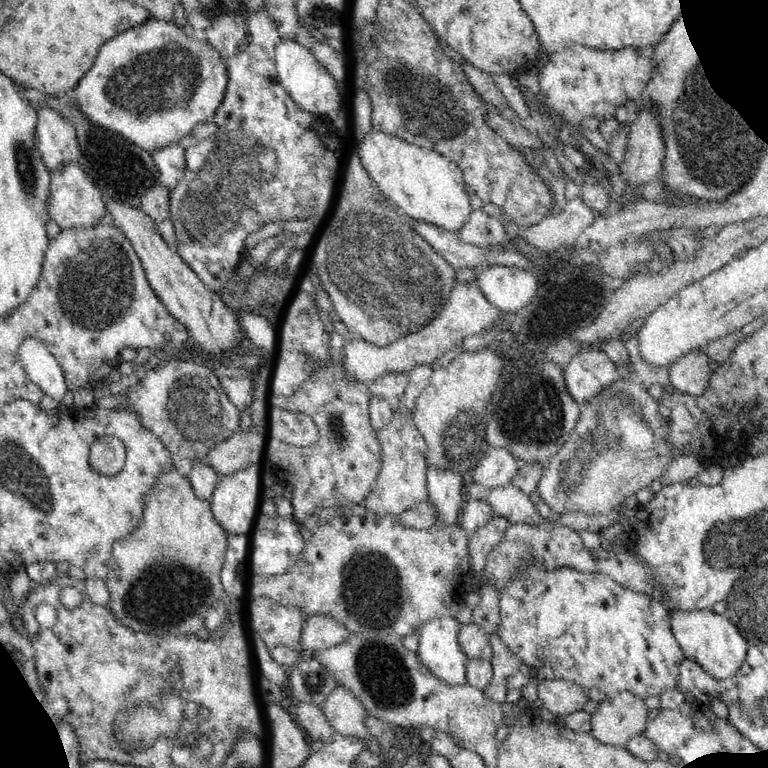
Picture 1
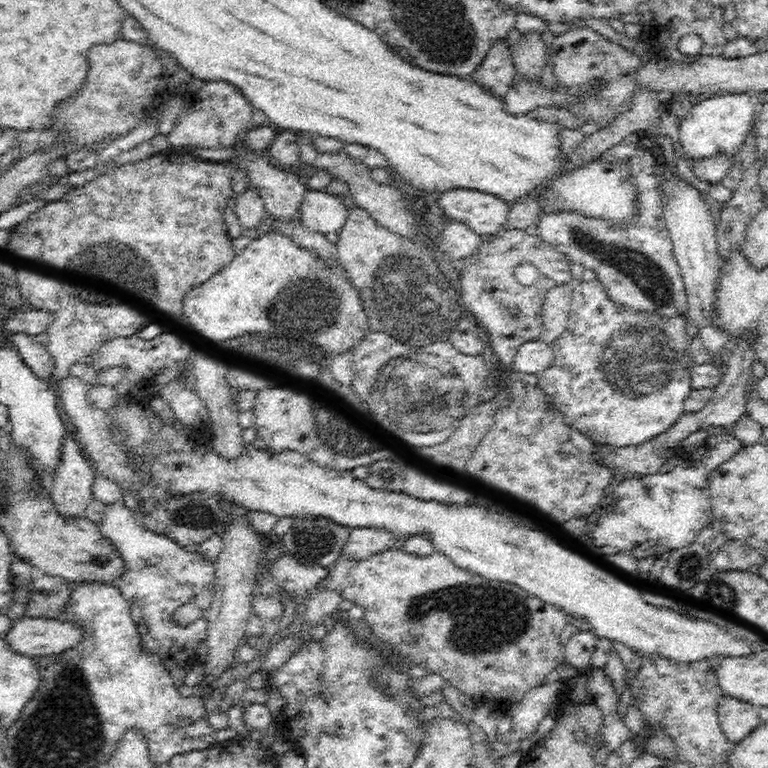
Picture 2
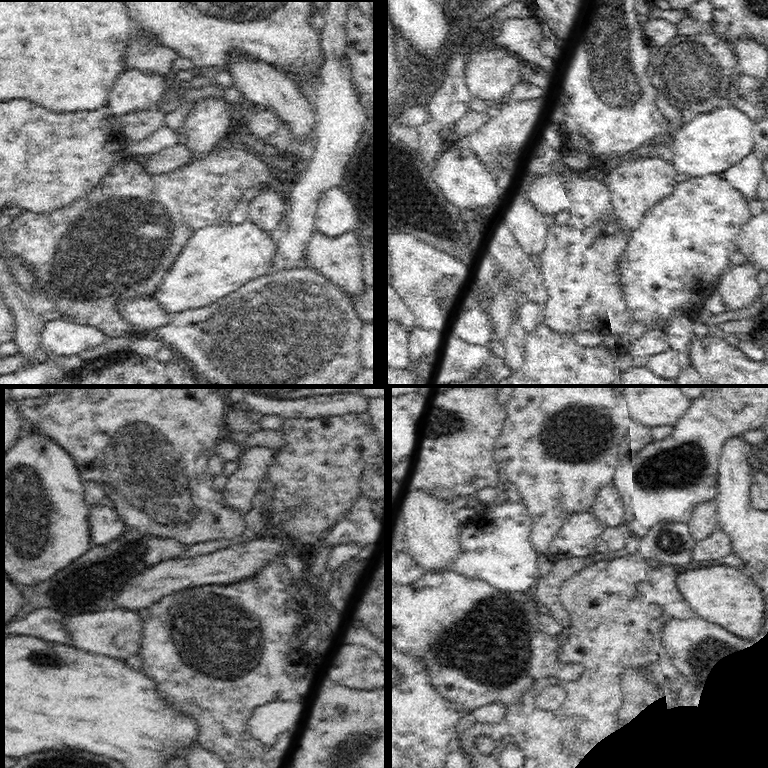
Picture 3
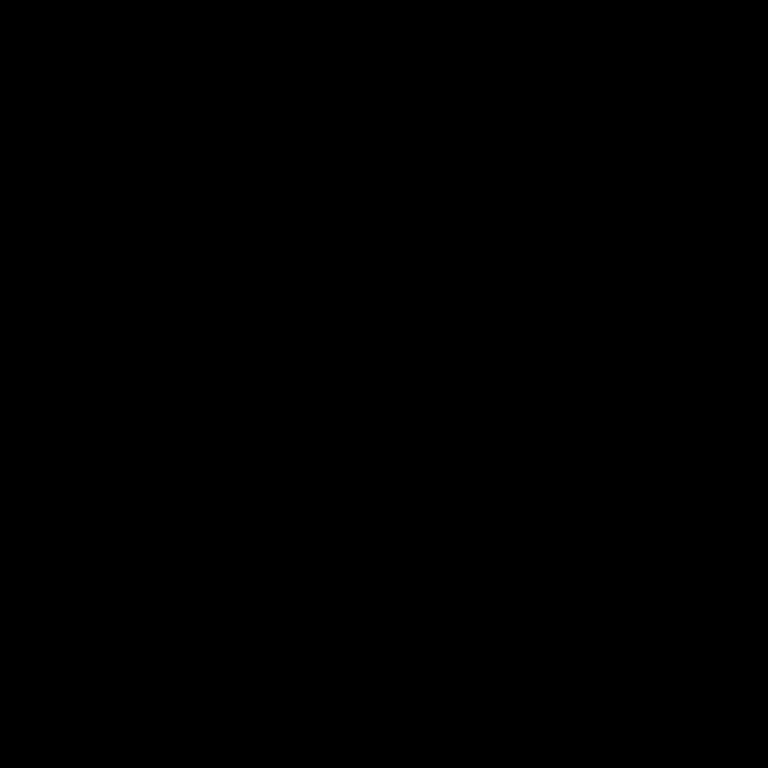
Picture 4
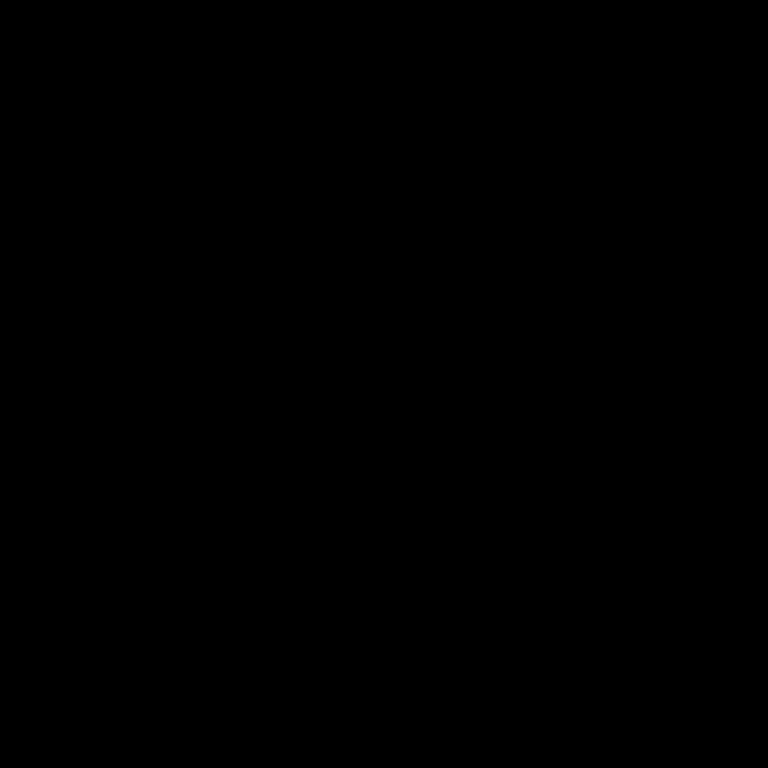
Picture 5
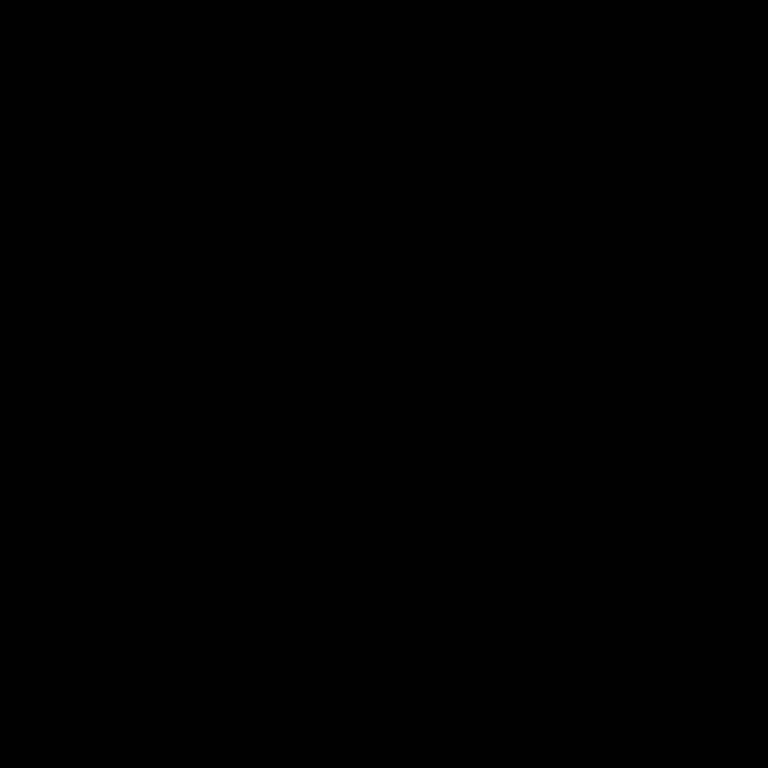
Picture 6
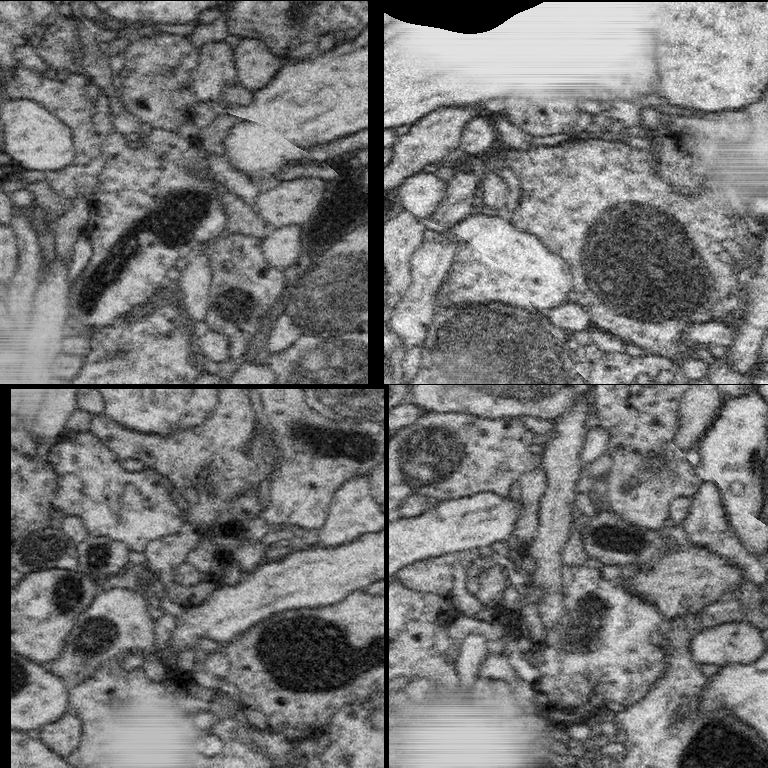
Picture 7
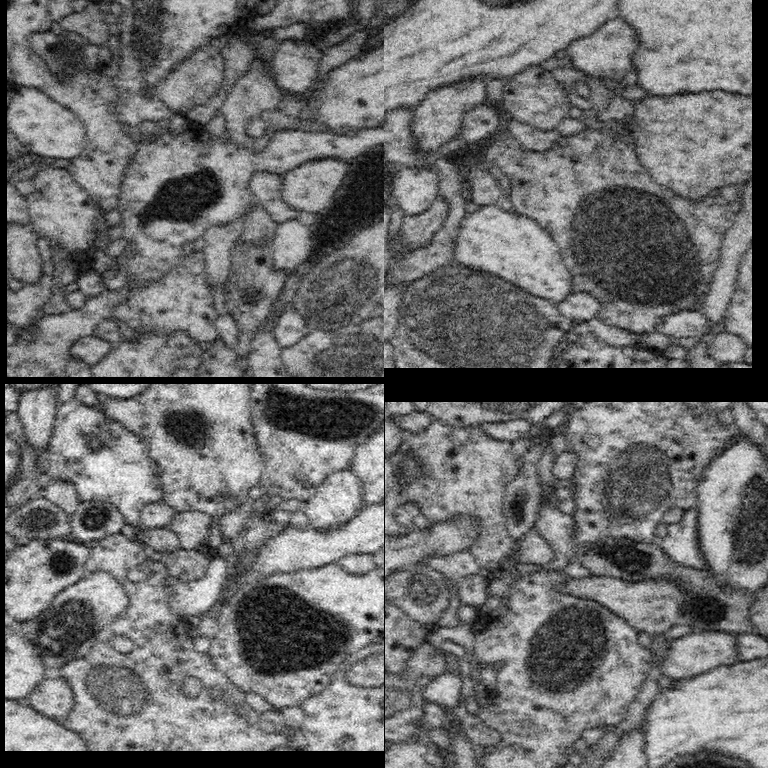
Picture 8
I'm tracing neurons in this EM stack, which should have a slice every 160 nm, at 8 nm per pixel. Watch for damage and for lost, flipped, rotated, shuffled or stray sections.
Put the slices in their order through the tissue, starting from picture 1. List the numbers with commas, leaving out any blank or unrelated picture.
1, 3, 8, 7, 2

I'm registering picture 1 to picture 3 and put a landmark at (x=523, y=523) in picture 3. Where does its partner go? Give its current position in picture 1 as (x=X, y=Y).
(x=266, y=565)

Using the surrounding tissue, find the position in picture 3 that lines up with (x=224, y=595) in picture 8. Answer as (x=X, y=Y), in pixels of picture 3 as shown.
(x=540, y=600)

